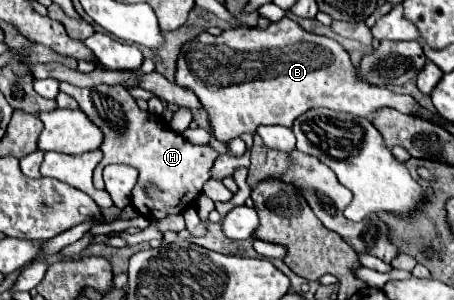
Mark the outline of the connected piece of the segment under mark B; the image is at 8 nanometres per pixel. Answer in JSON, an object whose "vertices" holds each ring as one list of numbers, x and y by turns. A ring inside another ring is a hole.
{"vertices":[[288,17,270,23,266,29,226,29,218,37,202,33,184,45,178,57,176,83,196,93,208,111,212,135,222,143,244,133,256,135,260,125,292,127,294,119,314,107,358,117,372,117,382,107,392,107,406,115,412,111,412,103,422,107,410,95,398,95,360,79,348,51,338,41,308,33],[232,73,252,73,252,81,236,81]]}

